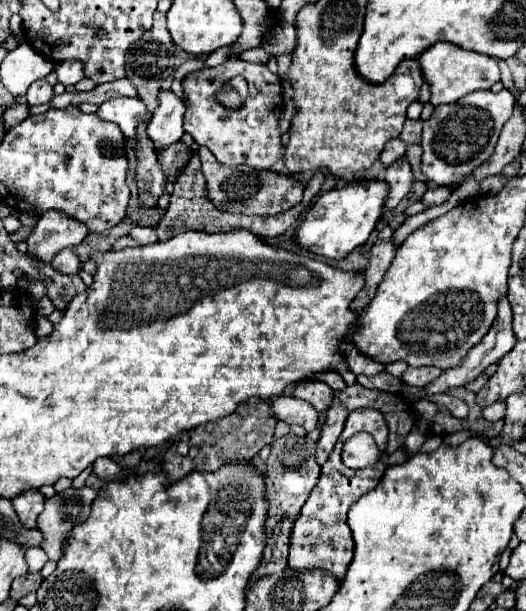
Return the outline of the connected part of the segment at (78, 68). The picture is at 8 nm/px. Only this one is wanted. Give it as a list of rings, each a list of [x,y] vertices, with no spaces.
[[[68,60],[68,62],[60,62],[56,66],[56,74],[58,80],[68,86],[68,84],[76,84],[80,78],[84,78],[84,62],[76,62],[76,60]]]

